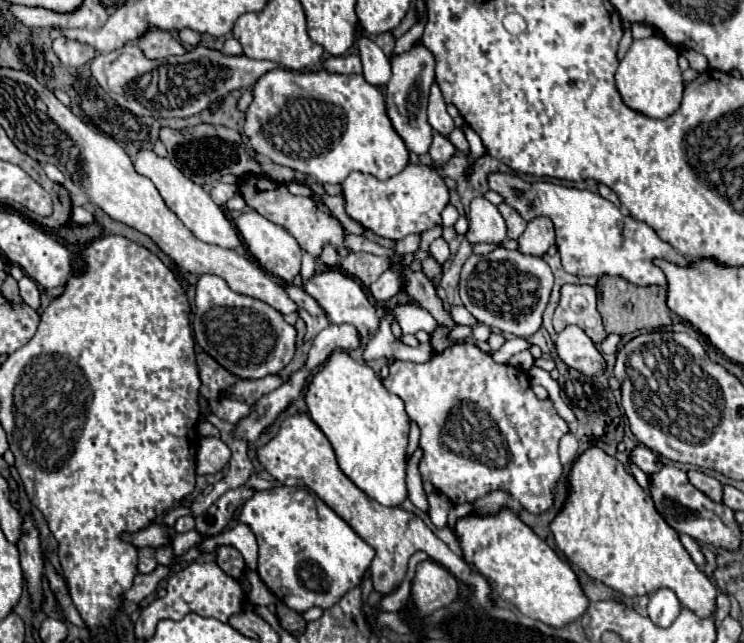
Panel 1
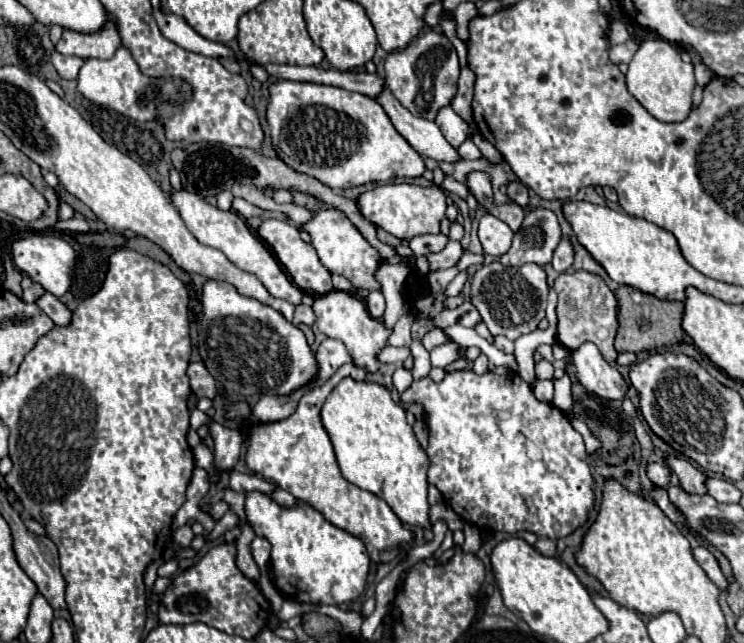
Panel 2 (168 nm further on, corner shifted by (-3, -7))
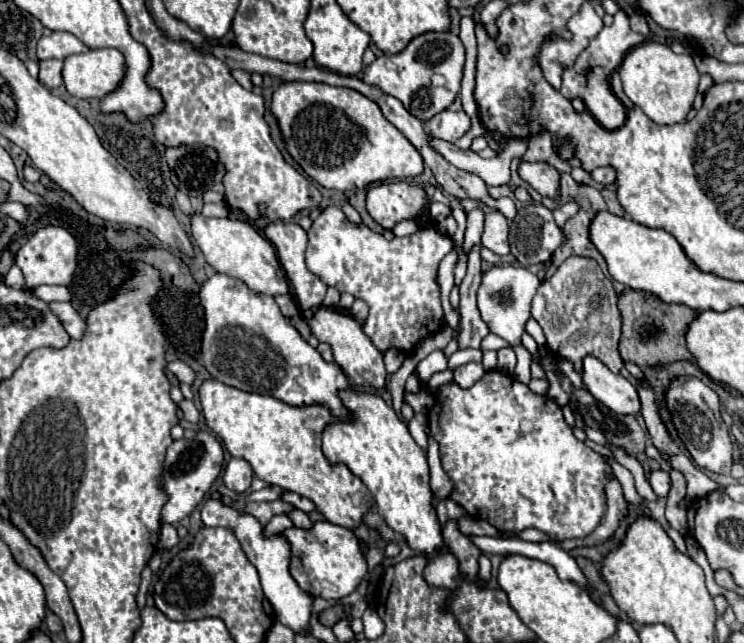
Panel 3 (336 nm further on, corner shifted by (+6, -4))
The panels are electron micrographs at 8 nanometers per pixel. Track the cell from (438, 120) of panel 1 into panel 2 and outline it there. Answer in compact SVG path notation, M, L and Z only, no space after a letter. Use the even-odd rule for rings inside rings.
M451 106L439 110L435 124L441 128L447 142L451 142L451 146L455 146L455 148L459 148L473 134L477 134L477 128L467 124L459 114L455 114L455 110Z

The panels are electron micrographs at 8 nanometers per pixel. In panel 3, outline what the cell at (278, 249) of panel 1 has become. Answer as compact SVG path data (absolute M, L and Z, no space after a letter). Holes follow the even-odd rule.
M276 221L268 223L264 235L272 241L278 253L278 261L286 271L288 281L296 291L296 299L302 309L320 307L326 295L326 283L322 283L314 273L308 271L304 263L306 251L306 231L300 229L296 223Z

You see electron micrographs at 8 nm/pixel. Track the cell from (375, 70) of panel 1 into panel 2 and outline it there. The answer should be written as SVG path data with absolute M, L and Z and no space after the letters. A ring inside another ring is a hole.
M385 86L383 94L377 100L385 108L385 112L389 114L389 118L391 118L393 126L397 128L397 132L417 152L421 152L421 156L433 158L435 162L451 162L451 164L461 160L459 152L443 138L439 126L435 122L415 118L407 108L403 108L399 104L399 100L387 90L387 86Z

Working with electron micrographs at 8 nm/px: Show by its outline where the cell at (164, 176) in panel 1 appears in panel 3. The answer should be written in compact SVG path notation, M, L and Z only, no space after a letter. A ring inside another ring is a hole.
M192 213L190 231L196 245L204 253L206 261L218 273L226 273L234 279L244 281L256 293L266 293L272 297L288 293L288 281L276 259L276 251L272 243L264 235L260 235L250 223L230 219L230 217L216 219L216 217L204 217L202 213Z

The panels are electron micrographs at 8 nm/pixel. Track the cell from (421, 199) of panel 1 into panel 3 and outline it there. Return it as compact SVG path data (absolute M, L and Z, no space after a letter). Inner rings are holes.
M396 181L372 187L366 197L366 207L378 225L394 229L400 221L420 217L430 207L430 199L424 187Z

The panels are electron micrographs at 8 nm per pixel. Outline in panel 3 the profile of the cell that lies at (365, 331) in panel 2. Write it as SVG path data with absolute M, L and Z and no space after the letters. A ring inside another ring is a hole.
M318 307L312 315L312 319L308 321L312 333L318 337L318 341L324 341L332 347L334 351L334 361L340 365L340 369L344 371L344 375L356 385L356 387L384 387L386 383L386 368L383 356L379 350L373 345L370 337L362 331L362 325L344 311L332 309L332 307Z

